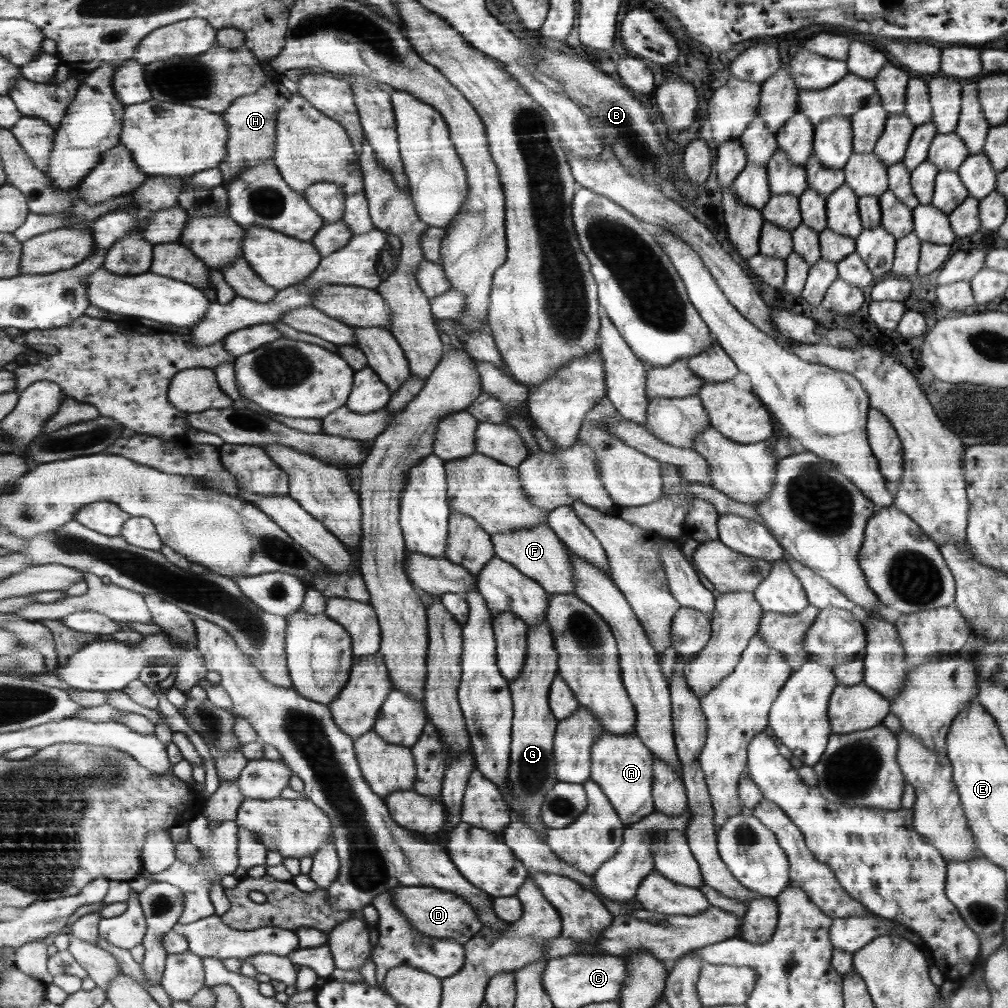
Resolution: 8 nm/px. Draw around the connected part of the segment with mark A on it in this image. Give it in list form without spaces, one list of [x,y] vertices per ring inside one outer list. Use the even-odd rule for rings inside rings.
[[[604,732],[592,750],[590,780],[603,787],[620,821],[628,827],[643,820],[654,808],[654,760],[656,756],[639,735]]]

